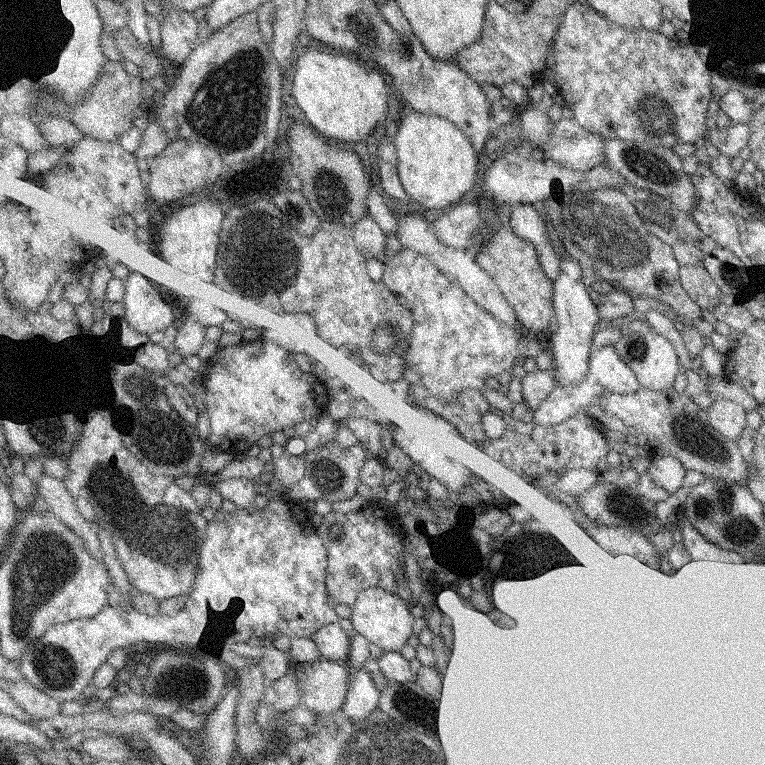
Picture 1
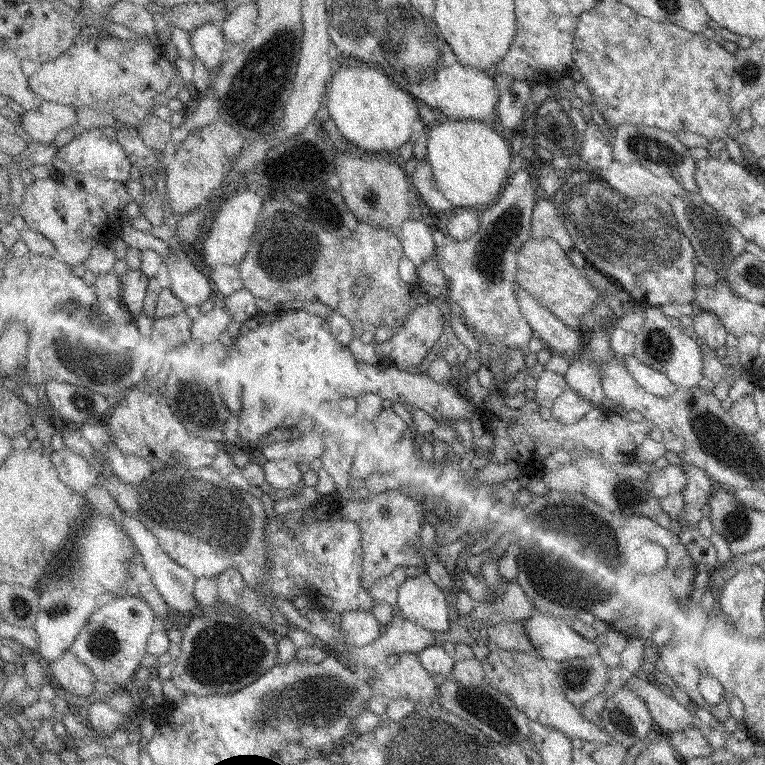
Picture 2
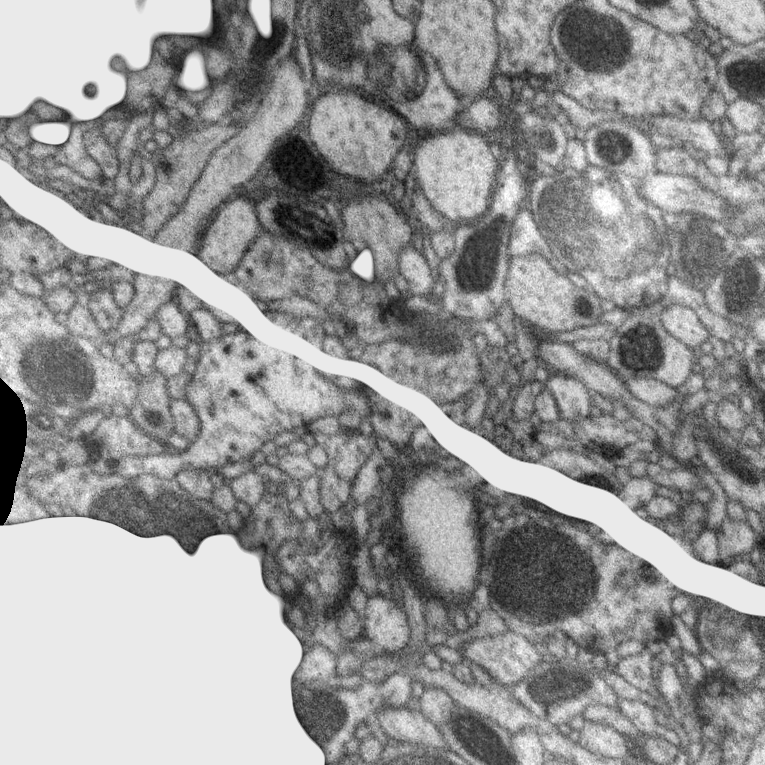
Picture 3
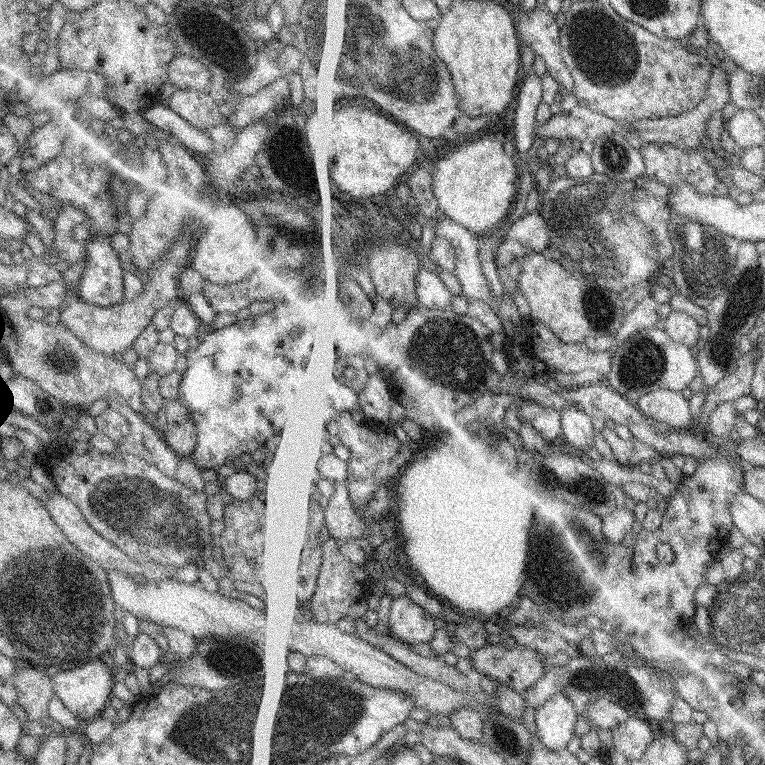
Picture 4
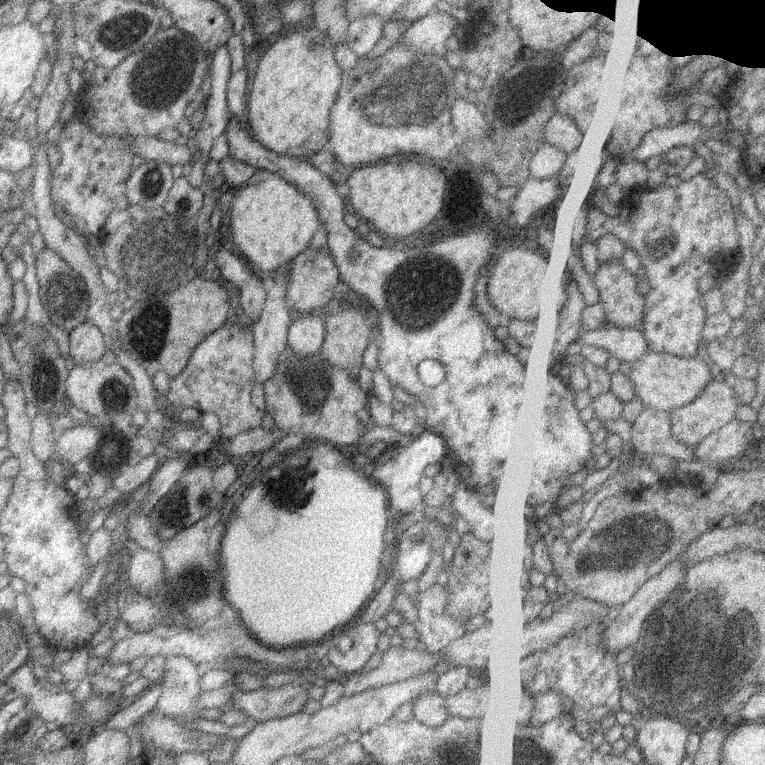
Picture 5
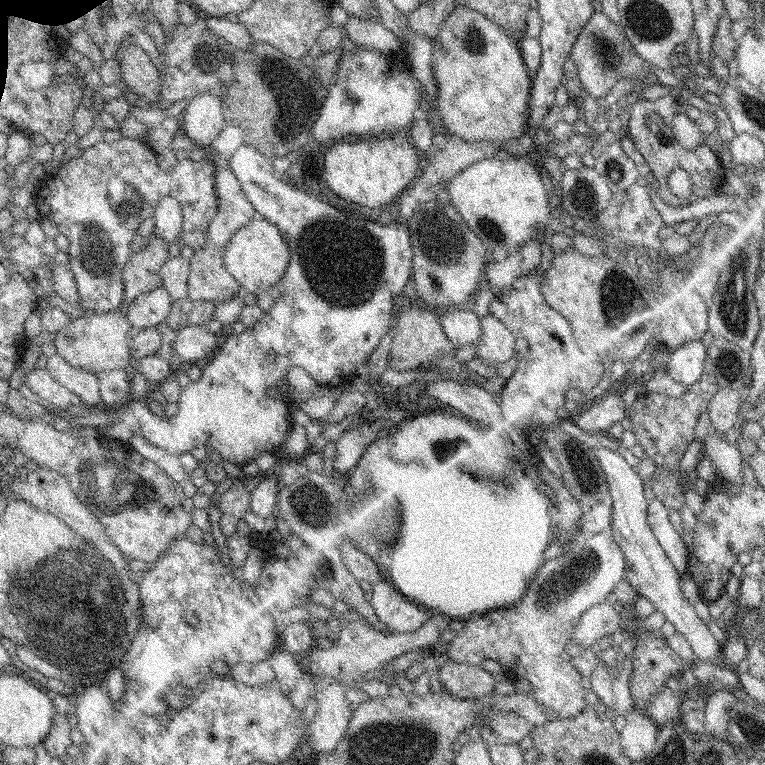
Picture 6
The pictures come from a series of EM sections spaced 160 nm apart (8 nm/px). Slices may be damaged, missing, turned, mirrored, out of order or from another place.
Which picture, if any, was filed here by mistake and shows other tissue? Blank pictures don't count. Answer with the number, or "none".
none

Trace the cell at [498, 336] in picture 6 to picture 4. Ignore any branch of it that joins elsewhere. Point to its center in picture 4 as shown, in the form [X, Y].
[470, 272]

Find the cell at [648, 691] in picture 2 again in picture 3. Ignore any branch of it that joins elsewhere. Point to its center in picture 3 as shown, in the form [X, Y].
[607, 715]

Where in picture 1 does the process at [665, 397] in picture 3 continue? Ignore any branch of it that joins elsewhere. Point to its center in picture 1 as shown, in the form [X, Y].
[607, 369]

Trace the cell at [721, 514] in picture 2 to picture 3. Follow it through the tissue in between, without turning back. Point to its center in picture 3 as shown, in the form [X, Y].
[735, 540]

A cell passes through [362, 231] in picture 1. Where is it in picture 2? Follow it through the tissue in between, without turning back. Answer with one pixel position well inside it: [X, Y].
[419, 246]

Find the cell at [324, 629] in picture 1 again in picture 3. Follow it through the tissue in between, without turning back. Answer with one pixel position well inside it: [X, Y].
[320, 664]

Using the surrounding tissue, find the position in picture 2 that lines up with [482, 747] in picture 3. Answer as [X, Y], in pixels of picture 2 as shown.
[517, 732]

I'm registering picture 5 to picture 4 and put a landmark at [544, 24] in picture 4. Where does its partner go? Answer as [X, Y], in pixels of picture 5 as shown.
[237, 52]

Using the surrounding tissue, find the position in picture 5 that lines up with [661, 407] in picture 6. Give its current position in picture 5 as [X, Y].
[103, 432]

